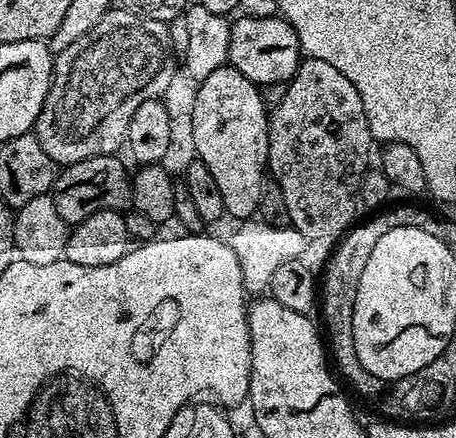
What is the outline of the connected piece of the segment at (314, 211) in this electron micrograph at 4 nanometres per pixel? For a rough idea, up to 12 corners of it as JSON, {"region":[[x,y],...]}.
{"region":[[303,59],[269,118],[289,227],[337,241],[372,137],[356,86]]}

